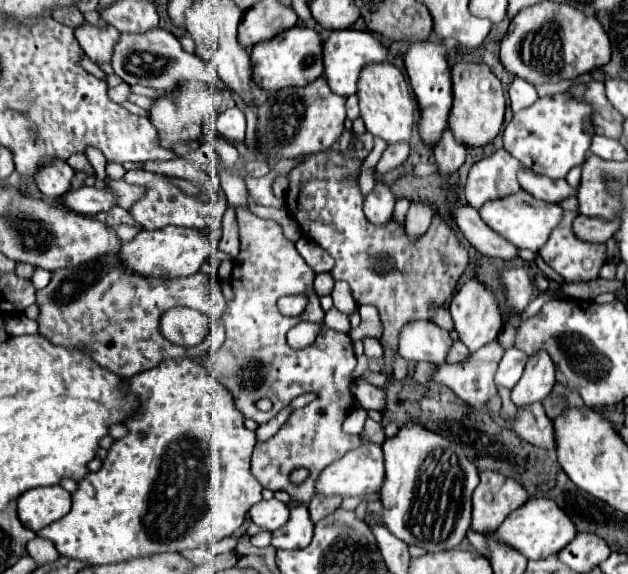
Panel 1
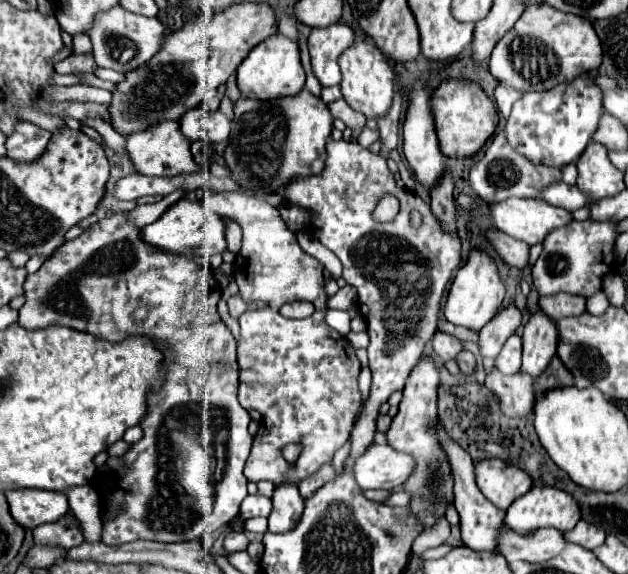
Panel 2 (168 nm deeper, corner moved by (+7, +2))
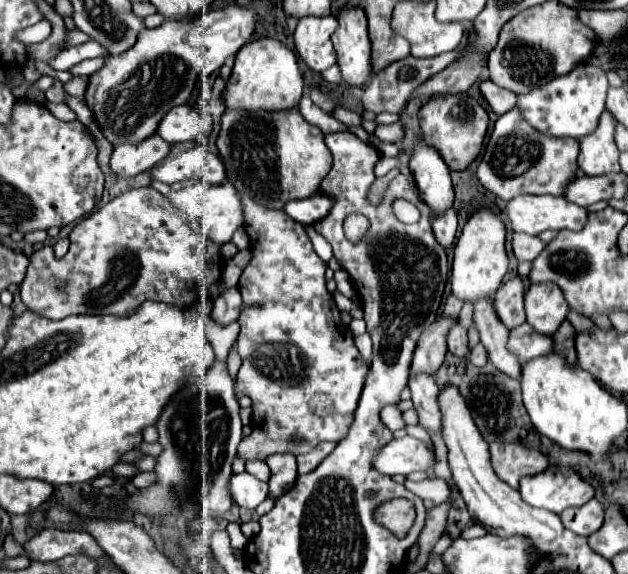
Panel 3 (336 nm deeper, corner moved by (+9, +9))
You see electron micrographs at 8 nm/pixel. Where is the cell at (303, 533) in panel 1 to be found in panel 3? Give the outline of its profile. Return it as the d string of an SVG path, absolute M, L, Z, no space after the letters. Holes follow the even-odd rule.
M272 454L266 458L266 464L272 470L272 476L268 480L270 498L278 500L296 482L296 458L292 454Z

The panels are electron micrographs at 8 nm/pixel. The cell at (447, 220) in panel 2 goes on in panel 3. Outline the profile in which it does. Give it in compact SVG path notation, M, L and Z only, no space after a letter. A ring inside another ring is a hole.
M448 208L446 212L432 216L434 236L436 236L436 240L438 240L444 248L450 248L450 244L454 242L456 228L458 228L458 218L456 218L454 208Z

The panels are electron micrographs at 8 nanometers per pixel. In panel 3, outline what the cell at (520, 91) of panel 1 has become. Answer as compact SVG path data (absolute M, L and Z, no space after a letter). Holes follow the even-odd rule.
M486 80L480 84L480 90L484 94L484 98L488 100L490 108L500 116L500 114L506 114L510 108L516 106L516 94L514 92L508 92L506 88L494 84L492 80Z

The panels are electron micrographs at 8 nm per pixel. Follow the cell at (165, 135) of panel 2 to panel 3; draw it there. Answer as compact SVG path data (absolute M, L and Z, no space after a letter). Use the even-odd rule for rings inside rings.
M152 134L138 144L118 144L114 148L110 166L120 176L136 176L162 162L168 154L170 144L160 138L160 134Z

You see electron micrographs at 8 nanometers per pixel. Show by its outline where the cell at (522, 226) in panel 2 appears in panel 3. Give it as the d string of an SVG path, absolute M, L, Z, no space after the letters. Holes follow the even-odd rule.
M516 196L506 204L514 232L540 234L544 230L580 230L588 212L562 196Z

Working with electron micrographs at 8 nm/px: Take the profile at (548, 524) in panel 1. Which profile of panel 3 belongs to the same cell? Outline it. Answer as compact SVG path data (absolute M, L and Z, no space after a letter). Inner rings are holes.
M546 468L544 472L530 476L530 478L522 478L520 480L520 488L518 488L522 500L534 508L546 508L554 514L560 514L568 508L578 508L582 504L586 504L592 496L594 496L594 488L584 482L574 470L570 468Z

